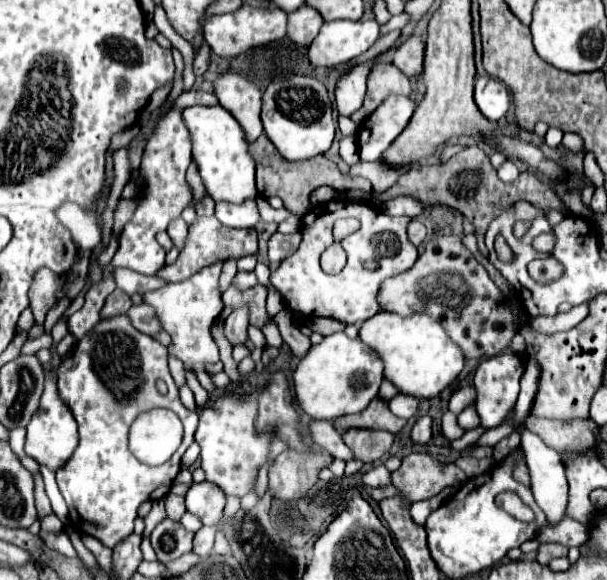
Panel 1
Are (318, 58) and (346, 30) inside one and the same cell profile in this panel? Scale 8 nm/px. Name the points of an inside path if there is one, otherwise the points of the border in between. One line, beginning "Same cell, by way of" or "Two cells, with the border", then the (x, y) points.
Same cell, by way of (334, 47)

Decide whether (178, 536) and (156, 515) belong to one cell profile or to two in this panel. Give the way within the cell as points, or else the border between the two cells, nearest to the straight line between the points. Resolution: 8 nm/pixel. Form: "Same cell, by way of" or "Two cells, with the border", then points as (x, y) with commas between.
Two cells, with the border (149, 538), (156, 525), (167, 518)

